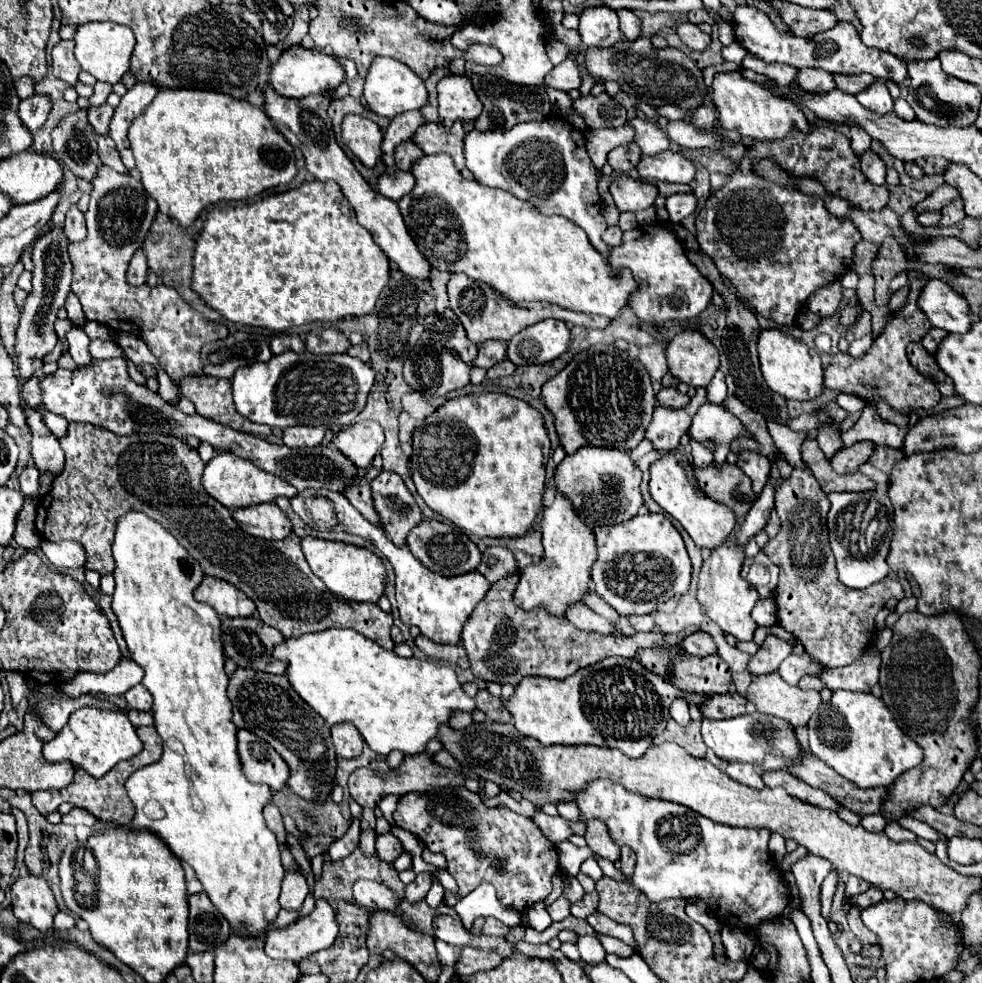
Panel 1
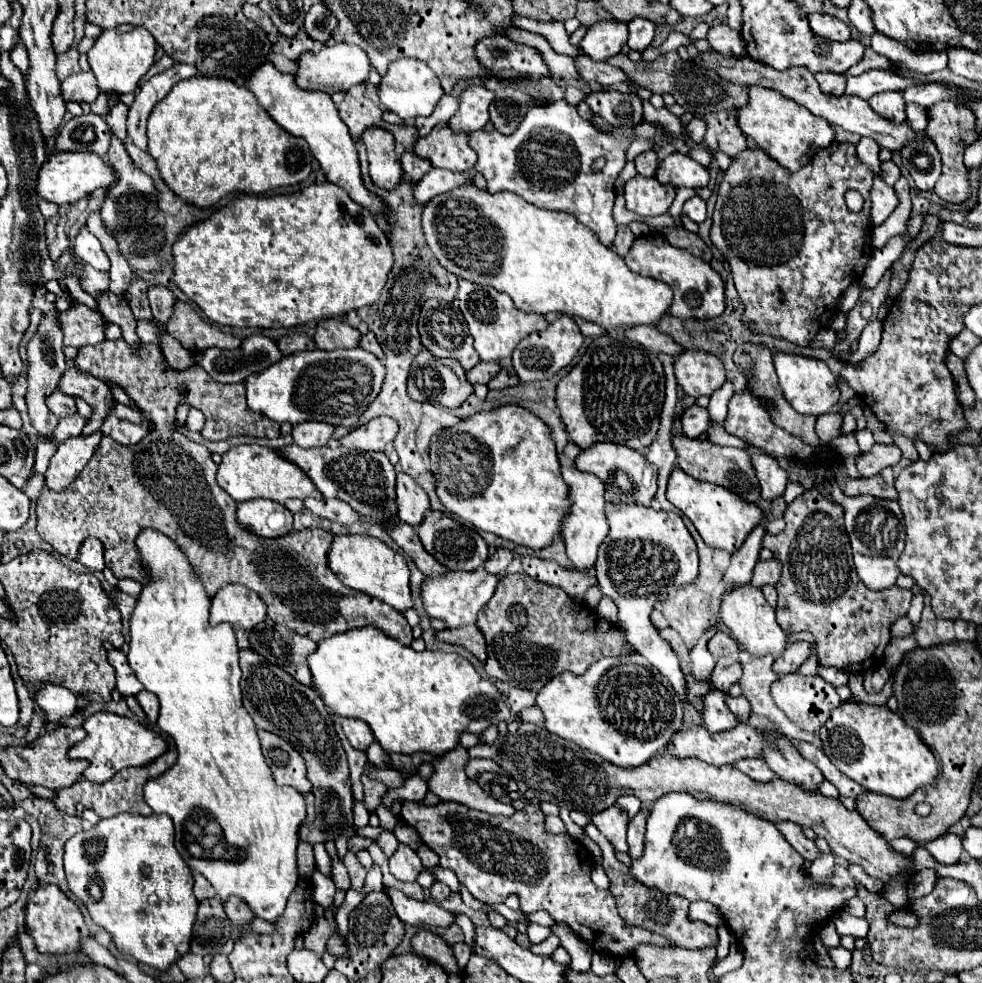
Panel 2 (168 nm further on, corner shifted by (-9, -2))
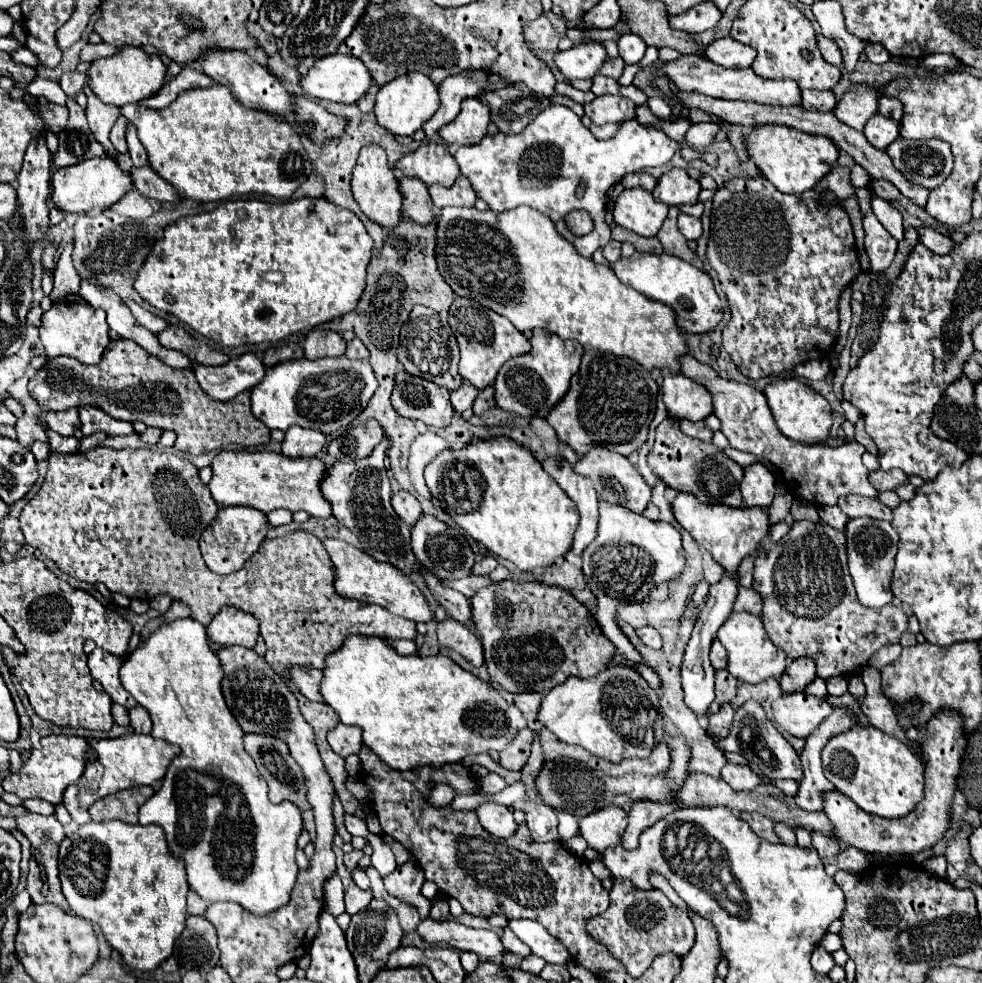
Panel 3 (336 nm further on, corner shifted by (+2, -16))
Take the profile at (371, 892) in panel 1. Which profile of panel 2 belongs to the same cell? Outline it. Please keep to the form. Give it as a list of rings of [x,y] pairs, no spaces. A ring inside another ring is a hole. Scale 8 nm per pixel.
[[[388,890],[388,896],[396,908],[396,914],[402,922],[418,928],[448,928],[454,924],[454,912],[440,908],[434,902],[418,902],[412,898],[406,898],[400,890]]]

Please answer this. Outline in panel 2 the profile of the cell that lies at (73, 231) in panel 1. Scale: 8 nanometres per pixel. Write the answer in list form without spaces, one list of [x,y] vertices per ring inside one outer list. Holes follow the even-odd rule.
[[[82,228],[80,234],[74,240],[74,254],[76,258],[80,258],[82,262],[94,266],[100,272],[108,272],[110,270],[110,260],[106,256],[106,252],[102,250],[100,240],[88,232],[88,228]]]

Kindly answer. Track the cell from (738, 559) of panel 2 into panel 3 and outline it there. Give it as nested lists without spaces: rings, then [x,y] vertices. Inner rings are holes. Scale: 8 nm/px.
[[[725,572],[725,576],[717,584],[709,586],[707,602],[705,602],[703,610],[699,612],[699,618],[695,622],[695,628],[693,628],[691,638],[687,642],[687,648],[685,648],[685,658],[683,658],[683,664],[681,664],[681,684],[683,684],[683,692],[685,692],[685,704],[697,716],[709,718],[709,706],[715,698],[715,692],[713,692],[713,680],[715,680],[713,674],[715,674],[715,670],[709,662],[709,648],[711,648],[711,642],[715,638],[717,628],[727,620],[727,616],[733,610],[737,590],[739,590],[739,572]]]

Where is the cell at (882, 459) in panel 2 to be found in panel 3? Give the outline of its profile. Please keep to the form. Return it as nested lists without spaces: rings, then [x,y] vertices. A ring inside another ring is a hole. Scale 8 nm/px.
[[[877,468],[877,470],[869,472],[869,484],[875,490],[895,490],[903,482],[907,482],[907,474],[901,472],[901,470]]]

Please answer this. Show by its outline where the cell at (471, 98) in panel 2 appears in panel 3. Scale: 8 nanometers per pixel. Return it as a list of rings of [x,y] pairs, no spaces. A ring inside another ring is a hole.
[[[465,98],[459,116],[439,130],[439,136],[451,146],[477,144],[489,126],[489,106],[479,102],[479,98]]]

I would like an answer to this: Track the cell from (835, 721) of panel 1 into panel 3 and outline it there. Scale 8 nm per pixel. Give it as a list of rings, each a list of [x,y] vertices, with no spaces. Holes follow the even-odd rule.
[[[855,726],[833,736],[823,748],[825,776],[839,792],[849,796],[861,810],[881,818],[909,814],[923,796],[923,762],[899,738],[873,726]]]

